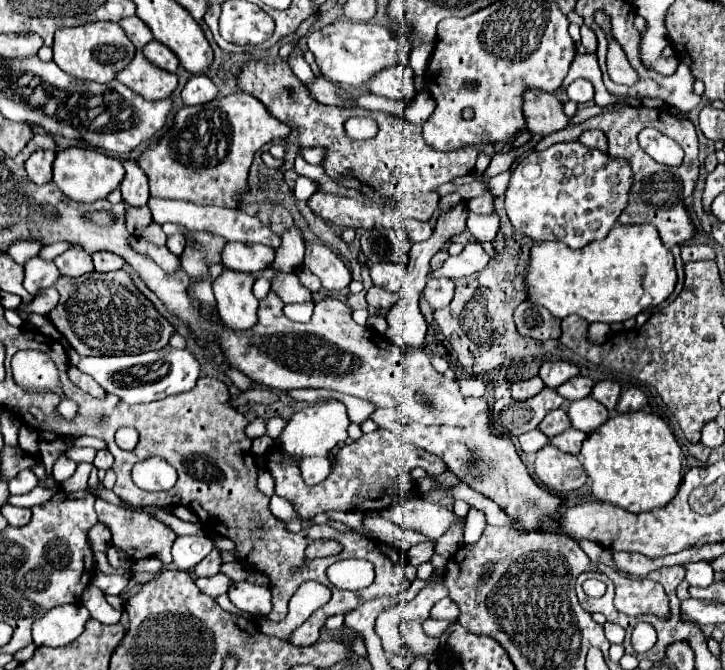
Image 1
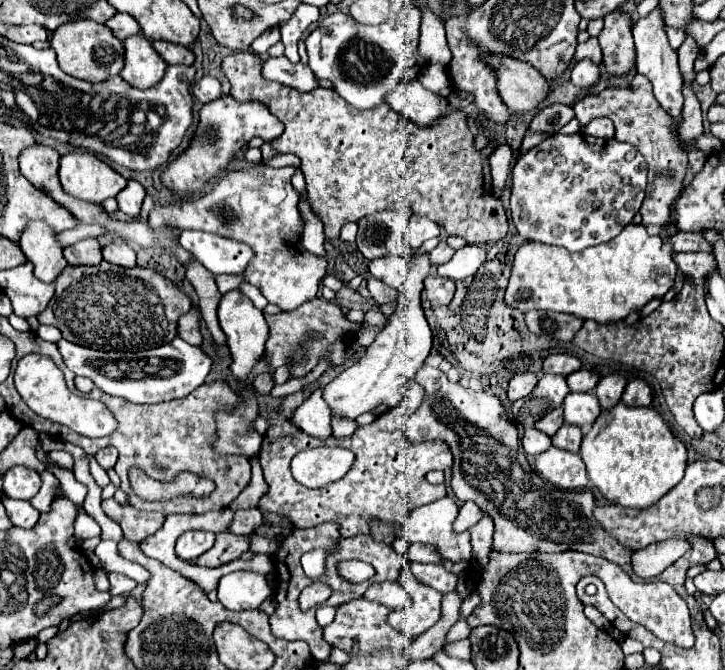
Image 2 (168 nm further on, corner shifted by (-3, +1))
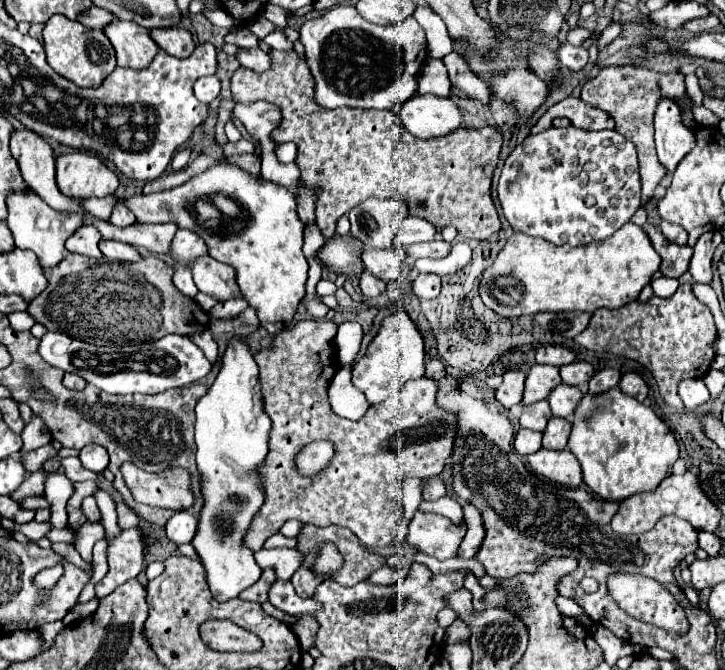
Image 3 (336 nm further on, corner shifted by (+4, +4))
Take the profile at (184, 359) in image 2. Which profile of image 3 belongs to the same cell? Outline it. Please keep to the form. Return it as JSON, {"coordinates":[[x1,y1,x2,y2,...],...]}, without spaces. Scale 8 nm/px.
{"coordinates":[[46,332,40,340,38,350,48,364,64,372,74,372,82,376,88,384,108,394,160,394,170,388,188,386,204,378,212,368,204,352,188,336,180,334,168,334,152,344,116,348,116,346,86,344,66,334]]}

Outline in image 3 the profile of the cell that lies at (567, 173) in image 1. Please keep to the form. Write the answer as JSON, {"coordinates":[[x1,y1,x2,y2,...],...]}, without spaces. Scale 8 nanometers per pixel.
{"coordinates":[[568,126,550,128,546,132,528,136,510,152,504,162,498,182,498,200,514,232,544,238,558,246,584,246,596,240,606,240,642,206,636,148,616,130,588,132,576,126]]}

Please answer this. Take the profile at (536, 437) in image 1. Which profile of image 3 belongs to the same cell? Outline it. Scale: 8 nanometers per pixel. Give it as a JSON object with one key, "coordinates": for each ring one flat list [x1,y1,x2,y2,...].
{"coordinates":[[520,428,516,432,516,438,514,438,514,448,522,456,528,456,528,454,538,452,542,448,542,432]]}

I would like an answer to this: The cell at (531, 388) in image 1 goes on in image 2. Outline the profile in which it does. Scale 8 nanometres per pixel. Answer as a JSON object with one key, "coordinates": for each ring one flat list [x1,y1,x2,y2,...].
{"coordinates":[[521,373,521,375,515,375,511,381,509,381,509,391,507,391,507,397,509,401,517,401,517,399,523,399,527,397,533,387,537,385,537,377,535,373]]}

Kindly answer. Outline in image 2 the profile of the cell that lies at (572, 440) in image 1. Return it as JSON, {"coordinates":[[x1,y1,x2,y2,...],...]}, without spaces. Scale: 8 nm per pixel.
{"coordinates":[[563,425,555,435,553,435,553,445,557,449,565,449,565,451,579,451,581,447,581,429,575,425]]}

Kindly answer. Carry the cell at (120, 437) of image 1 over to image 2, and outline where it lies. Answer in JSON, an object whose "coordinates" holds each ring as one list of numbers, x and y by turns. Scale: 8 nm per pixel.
{"coordinates":[[113,447,99,449,99,451,95,453,95,461,97,461,105,471,107,471,107,469,115,467,115,463,117,463,117,451,115,451]]}

